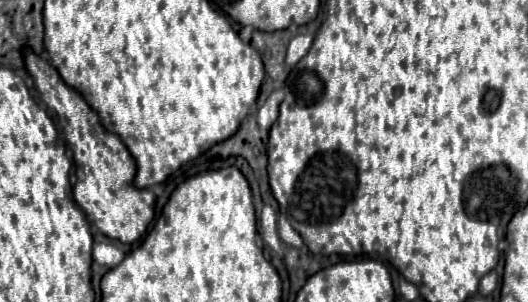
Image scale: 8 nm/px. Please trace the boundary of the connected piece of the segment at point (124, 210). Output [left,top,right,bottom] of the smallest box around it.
[22,48,154,244]

